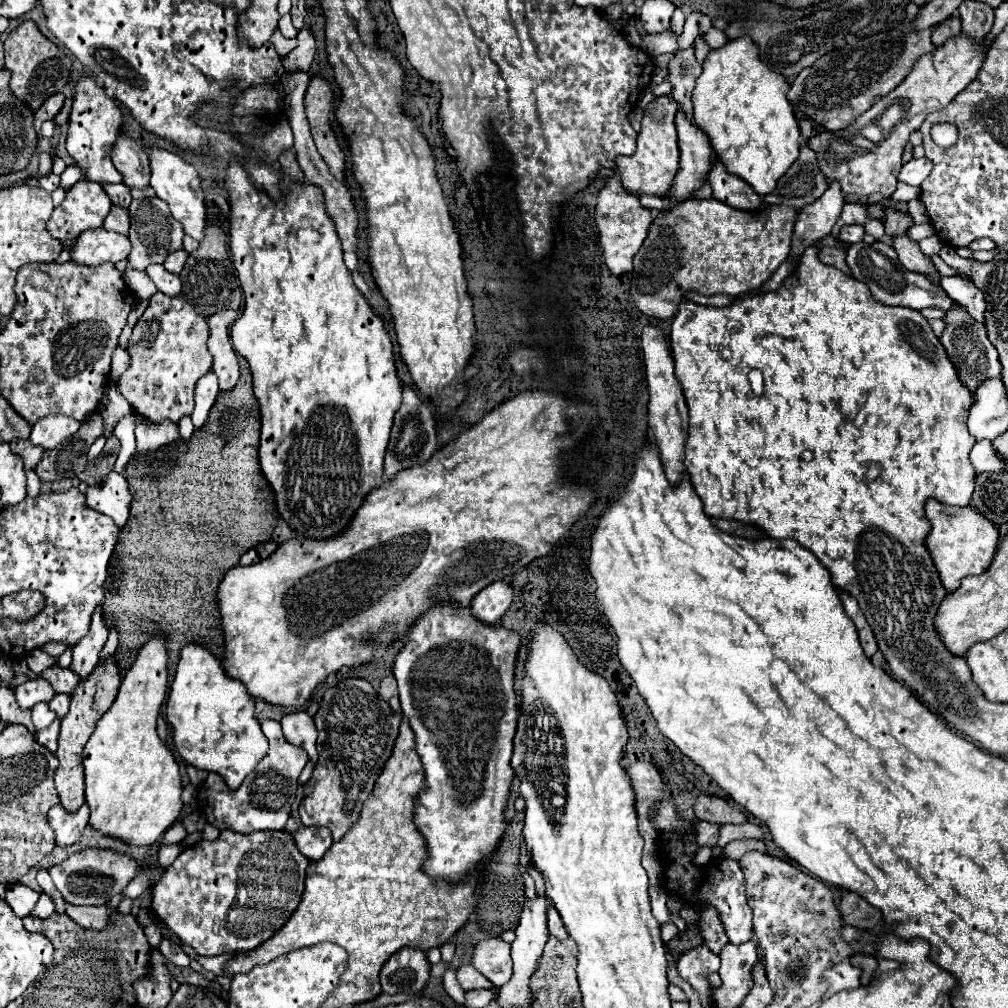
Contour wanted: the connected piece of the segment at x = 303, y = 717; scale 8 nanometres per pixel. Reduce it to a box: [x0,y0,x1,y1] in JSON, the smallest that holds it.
[280,711,318,763]

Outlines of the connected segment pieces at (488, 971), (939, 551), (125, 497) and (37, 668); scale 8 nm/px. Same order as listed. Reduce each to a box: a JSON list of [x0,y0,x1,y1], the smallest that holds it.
[[472,939,512,987],[926,501,1000,593],[86,473,132,527],[26,649,56,675]]

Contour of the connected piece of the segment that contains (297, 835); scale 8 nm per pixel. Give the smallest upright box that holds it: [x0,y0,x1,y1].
[292,827,332,861]

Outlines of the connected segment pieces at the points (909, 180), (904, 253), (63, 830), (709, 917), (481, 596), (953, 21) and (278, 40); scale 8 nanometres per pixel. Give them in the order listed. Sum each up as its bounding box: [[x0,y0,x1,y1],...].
[[898,157,932,187],[892,233,940,281],[48,805,88,847],[698,907,728,953],[472,581,514,623],[932,17,962,47],[270,29,296,57]]

